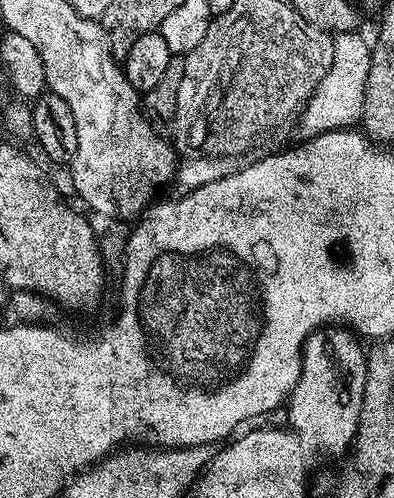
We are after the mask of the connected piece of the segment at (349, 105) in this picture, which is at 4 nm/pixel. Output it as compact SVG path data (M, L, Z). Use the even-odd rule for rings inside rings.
M339 33L334 37L334 50L330 70L322 76L314 94L306 102L297 118L299 138L309 139L327 133L330 129L354 127L362 120L364 111L364 87L368 79L371 46L358 41L359 34Z

